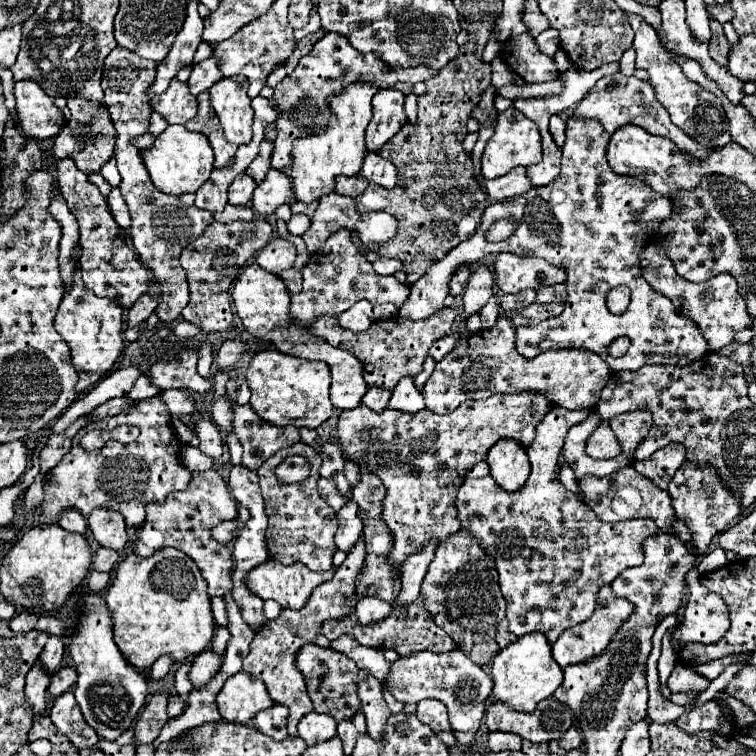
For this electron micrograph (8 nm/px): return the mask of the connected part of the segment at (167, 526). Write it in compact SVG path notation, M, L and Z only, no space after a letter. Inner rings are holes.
M208 469L204 473L192 473L192 485L188 485L184 493L168 495L168 501L164 501L164 505L148 505L146 521L142 529L138 529L138 533L142 535L138 535L138 539L134 541L134 553L138 553L140 557L150 557L156 549L178 547L188 557L192 557L192 561L202 571L202 577L208 581L210 597L222 597L232 589L232 551L224 549L224 545L214 541L210 533L200 533L200 525L202 531L208 531L220 521L236 519L236 513L238 503L228 493L226 481L214 469Z

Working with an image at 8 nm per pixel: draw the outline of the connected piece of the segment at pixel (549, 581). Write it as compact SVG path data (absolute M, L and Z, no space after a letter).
M554 407L544 417L544 421L540 421L536 427L536 437L528 447L531 473L524 489L516 493L504 493L492 475L488 475L482 479L466 479L456 495L460 529L466 529L472 537L476 537L484 553L490 555L496 563L500 589L506 599L506 619L512 633L522 637L532 631L540 631L546 635L550 645L564 629L578 625L592 615L592 609L596 607L596 595L604 585L610 585L624 569L642 565L642 543L658 531L656 521L650 517L622 523L604 523L592 513L592 509L588 509L588 505L578 501L578 497L560 483L556 467L564 437L572 425L582 423L590 413L592 409L570 411L564 407Z

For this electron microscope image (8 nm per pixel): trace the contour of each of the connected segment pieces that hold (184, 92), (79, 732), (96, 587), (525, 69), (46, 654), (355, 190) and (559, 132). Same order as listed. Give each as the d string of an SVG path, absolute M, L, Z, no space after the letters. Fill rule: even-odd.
M172 79L170 87L152 99L152 109L170 125L190 121L196 115L196 105L196 97L190 95L186 83L180 83L178 79Z
M70 691L60 695L54 701L54 707L50 711L50 719L58 727L58 731L62 735L66 735L70 739L70 743L78 749L94 747L100 741L98 735L84 721L84 717L80 713L80 707L78 707L78 703L76 703L76 699Z
M92 571L90 573L90 577L88 577L88 591L90 593L98 593L98 591L106 591L106 587L108 587L111 582L111 577L109 573L98 573L98 571Z
M518 35L504 41L500 57L526 83L544 83L560 77L554 59L540 53L532 35Z
M50 637L48 639L48 645L44 647L44 651L40 653L38 661L44 665L44 669L52 675L56 671L56 667L60 667L60 661L62 661L62 655L64 655L64 643L60 637Z
M360 175L340 177L340 181L336 181L336 193L340 193L340 195L358 197L366 187L368 187L368 181L364 181L364 177L360 177Z
M552 115L550 117L550 133L558 147L564 145L564 129L566 129L566 121L560 115Z

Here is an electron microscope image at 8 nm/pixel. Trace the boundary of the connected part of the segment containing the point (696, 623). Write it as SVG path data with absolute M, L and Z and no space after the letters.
M690 569L686 575L688 583L688 603L684 609L683 619L679 622L677 631L672 634L672 646L676 653L684 643L712 643L724 637L728 631L728 609L724 601L700 585L700 573Z

